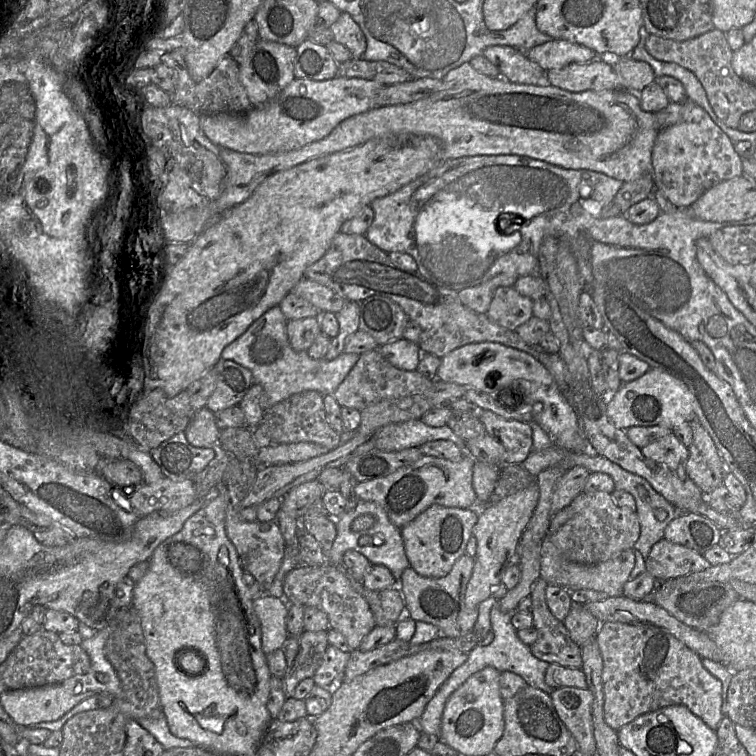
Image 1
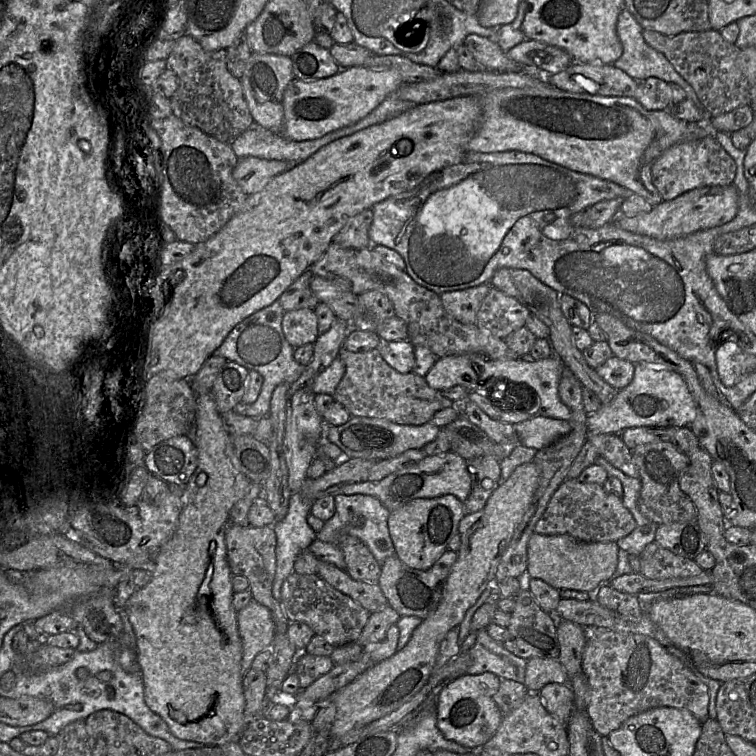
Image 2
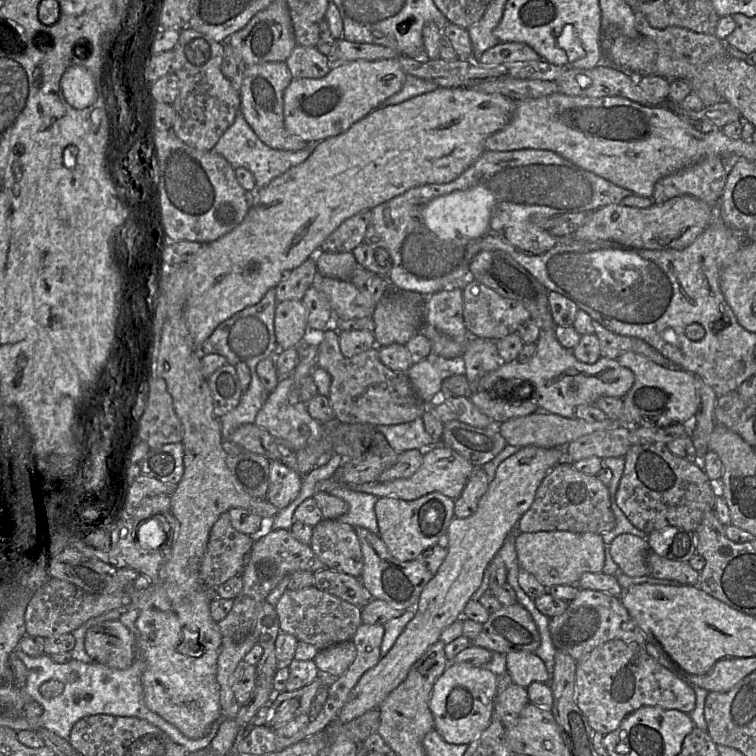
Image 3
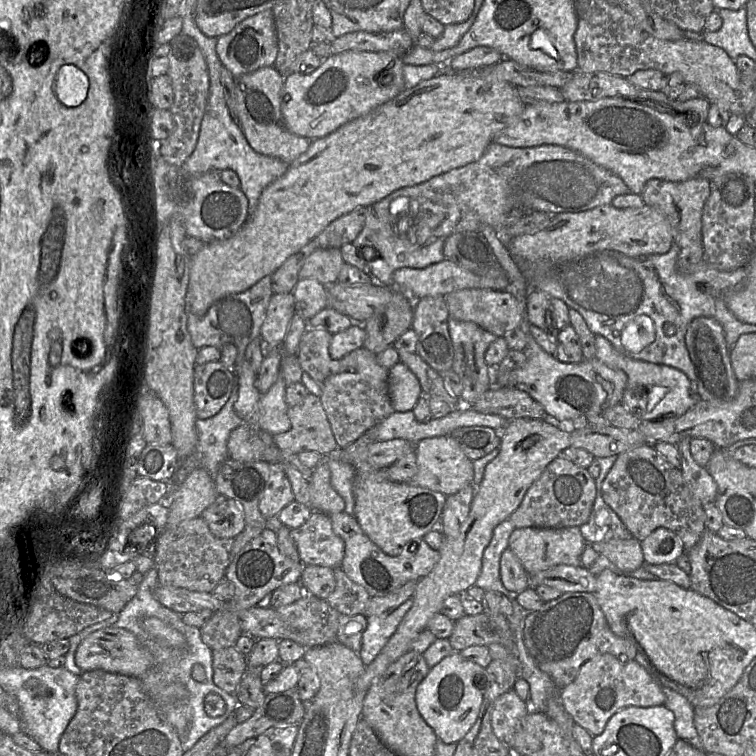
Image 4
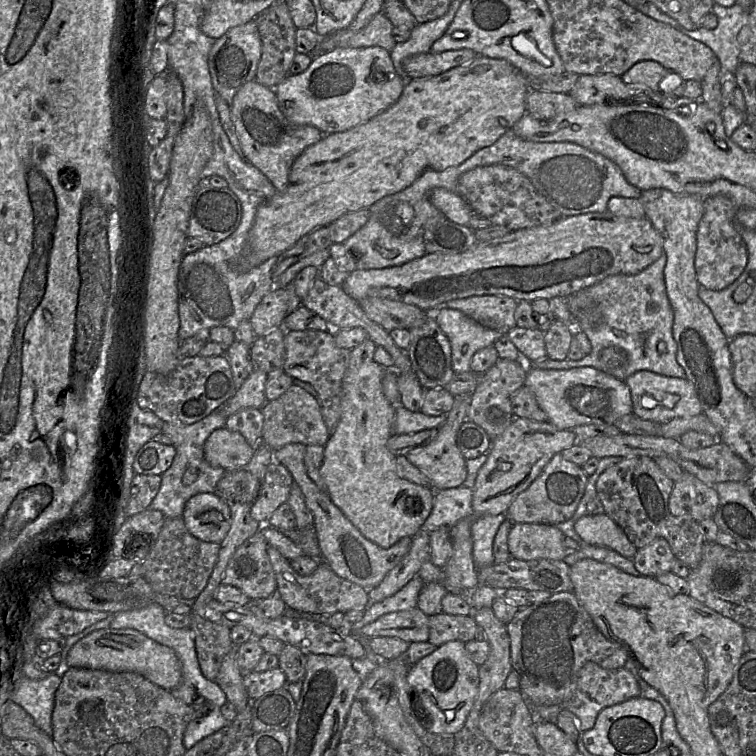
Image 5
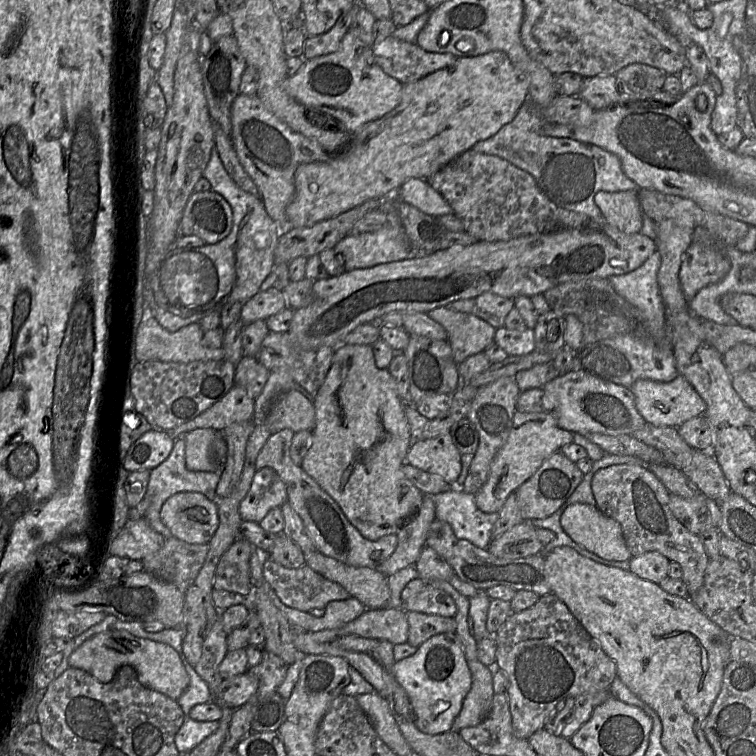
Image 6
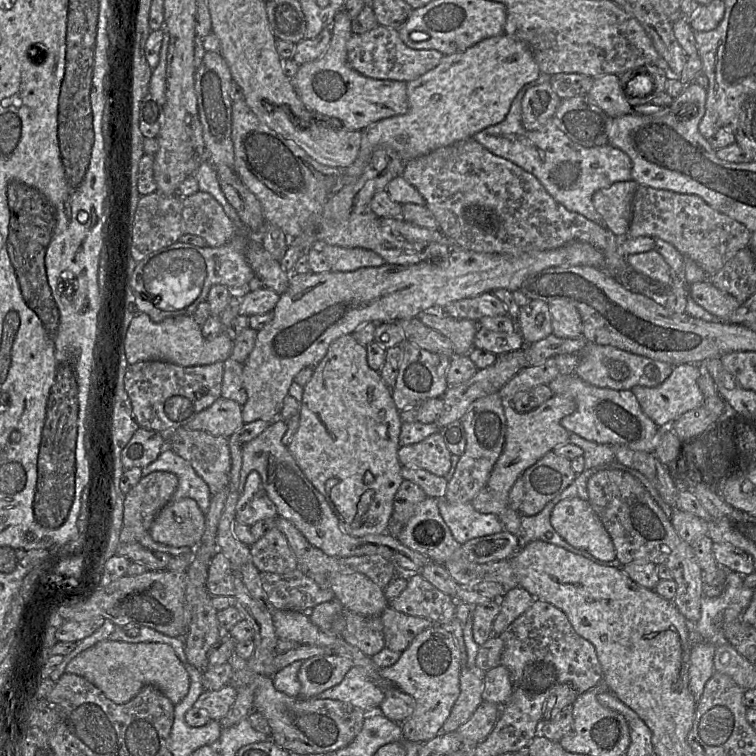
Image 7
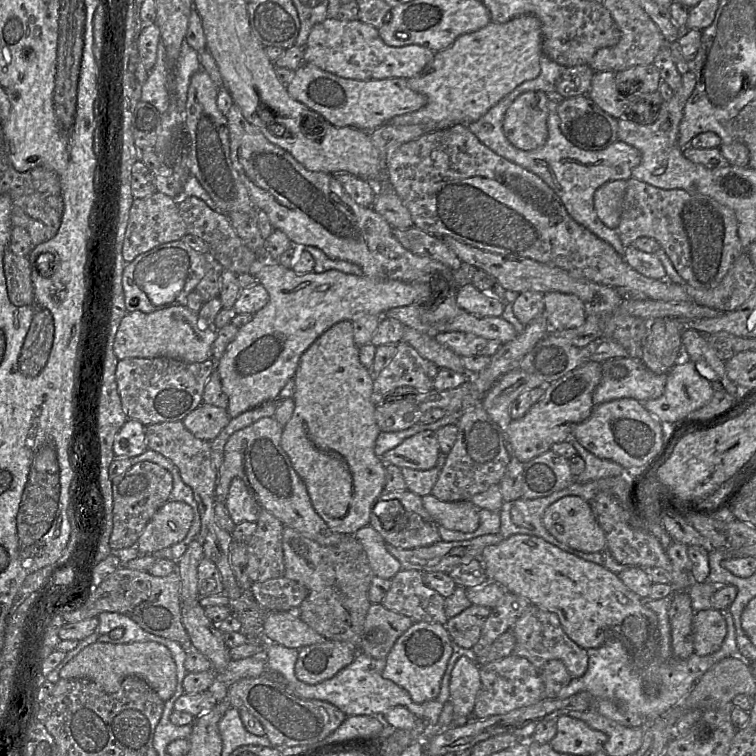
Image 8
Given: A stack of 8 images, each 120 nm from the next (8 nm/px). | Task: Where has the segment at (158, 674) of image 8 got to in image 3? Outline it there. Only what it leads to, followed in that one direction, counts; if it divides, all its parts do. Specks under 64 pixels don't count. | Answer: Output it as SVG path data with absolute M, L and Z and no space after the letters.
M119 620L91 627L84 639L85 651L93 662L125 670L136 658L136 641Z

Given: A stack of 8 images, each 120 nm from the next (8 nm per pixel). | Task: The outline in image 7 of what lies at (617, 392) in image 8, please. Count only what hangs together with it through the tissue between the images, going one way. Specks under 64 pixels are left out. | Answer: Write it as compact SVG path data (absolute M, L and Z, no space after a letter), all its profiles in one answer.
M588 342L579 352L580 360L574 374L583 381L600 388L631 390L635 386L657 387L671 374L673 366L639 356L609 345Z

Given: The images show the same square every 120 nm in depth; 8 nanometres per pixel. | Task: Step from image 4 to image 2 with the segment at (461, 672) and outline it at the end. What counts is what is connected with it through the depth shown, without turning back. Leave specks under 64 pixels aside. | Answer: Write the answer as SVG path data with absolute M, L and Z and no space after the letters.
M491 672L462 675L449 683L436 701L437 727L443 735L470 749L480 749L499 728L503 714L495 701L500 678Z

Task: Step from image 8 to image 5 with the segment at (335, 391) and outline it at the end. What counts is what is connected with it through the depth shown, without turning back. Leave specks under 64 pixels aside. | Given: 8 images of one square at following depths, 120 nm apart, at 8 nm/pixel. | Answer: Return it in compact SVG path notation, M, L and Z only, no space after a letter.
M366 339L350 350L350 359L342 380L341 415L339 422L324 448L320 475L331 501L368 540L382 548L390 548L404 537L413 537L429 517L435 491L430 487L416 485L400 474L396 457L388 450L387 442L393 434L395 407L387 400L382 389L385 369L374 360L377 345Z

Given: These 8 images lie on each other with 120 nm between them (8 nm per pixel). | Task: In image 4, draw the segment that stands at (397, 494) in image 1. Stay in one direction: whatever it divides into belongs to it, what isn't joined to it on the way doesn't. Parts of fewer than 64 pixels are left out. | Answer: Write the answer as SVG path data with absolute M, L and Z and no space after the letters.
M448 435L421 440L415 447L417 473L409 485L439 492L446 497L458 493L472 484L473 463L461 451L458 444Z

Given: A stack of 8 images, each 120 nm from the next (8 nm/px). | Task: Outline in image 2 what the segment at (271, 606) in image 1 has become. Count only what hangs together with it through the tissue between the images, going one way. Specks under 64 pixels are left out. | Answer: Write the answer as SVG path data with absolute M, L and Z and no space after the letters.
M255 600L238 611L237 620L243 643L242 668L245 674L256 655L272 646L275 624L270 610Z

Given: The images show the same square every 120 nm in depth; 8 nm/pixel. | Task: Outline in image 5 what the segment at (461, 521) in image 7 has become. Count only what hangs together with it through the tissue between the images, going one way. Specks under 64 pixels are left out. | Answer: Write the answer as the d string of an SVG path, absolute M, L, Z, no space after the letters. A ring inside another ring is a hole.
M465 486L435 491L431 513L422 530L433 532L441 527L452 528L459 520L473 514L473 490ZM505 514L486 515L479 517L472 524L473 559L477 569L494 564L493 542L499 526L505 519Z

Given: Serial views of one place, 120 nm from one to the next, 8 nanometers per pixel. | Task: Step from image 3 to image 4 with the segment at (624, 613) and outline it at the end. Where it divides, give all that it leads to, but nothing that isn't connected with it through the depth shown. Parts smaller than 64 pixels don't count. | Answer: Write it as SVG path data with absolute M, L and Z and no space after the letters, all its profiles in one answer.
M563 593L559 598L546 602L540 610L528 611L523 626L523 639L528 653L537 667L547 673L555 687L561 691L576 677L580 667L587 661L601 654L611 654L620 660L635 660L637 649L629 640L613 633L600 608L594 593Z

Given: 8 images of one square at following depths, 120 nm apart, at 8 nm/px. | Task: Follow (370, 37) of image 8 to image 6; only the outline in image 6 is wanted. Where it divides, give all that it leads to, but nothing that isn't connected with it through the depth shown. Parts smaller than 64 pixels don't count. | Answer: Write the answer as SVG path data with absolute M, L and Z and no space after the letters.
M389 36L371 46L374 62L403 85L452 66L459 57L452 53L428 52L416 43Z

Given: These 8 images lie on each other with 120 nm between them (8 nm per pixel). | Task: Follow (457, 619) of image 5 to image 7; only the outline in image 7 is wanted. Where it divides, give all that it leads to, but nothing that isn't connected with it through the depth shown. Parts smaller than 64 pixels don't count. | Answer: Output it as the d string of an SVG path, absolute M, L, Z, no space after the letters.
M387 607L379 615L385 648L402 653L421 632L435 626L430 620L413 617Z

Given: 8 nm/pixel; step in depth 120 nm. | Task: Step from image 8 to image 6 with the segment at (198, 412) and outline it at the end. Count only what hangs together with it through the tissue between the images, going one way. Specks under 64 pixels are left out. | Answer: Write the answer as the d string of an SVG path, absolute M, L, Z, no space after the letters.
M235 385L220 401L194 419L167 430L167 434L176 441L196 429L211 428L222 431L229 425L253 419L255 399L242 386Z

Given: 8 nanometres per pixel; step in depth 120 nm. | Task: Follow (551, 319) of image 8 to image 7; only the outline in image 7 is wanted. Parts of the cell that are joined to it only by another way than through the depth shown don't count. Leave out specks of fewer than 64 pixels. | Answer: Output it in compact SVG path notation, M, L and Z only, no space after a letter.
M557 299L548 304L554 335L569 339L583 336L582 318L579 311L572 303Z

